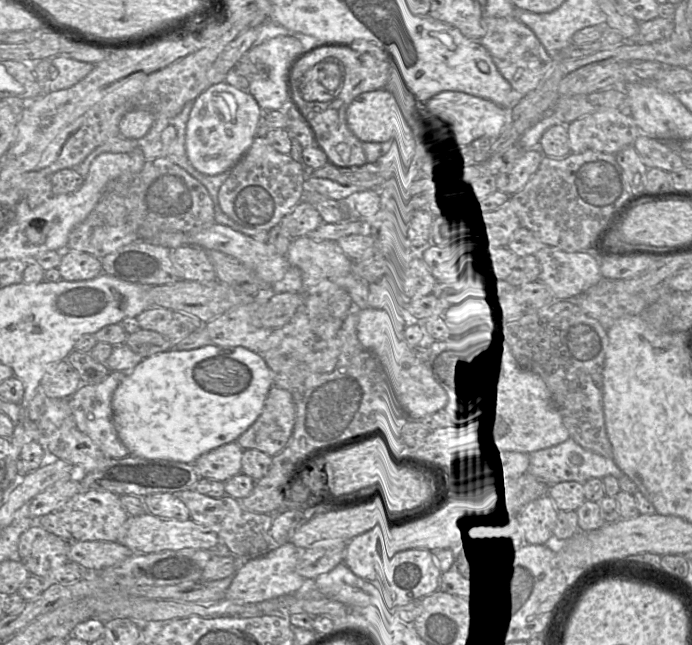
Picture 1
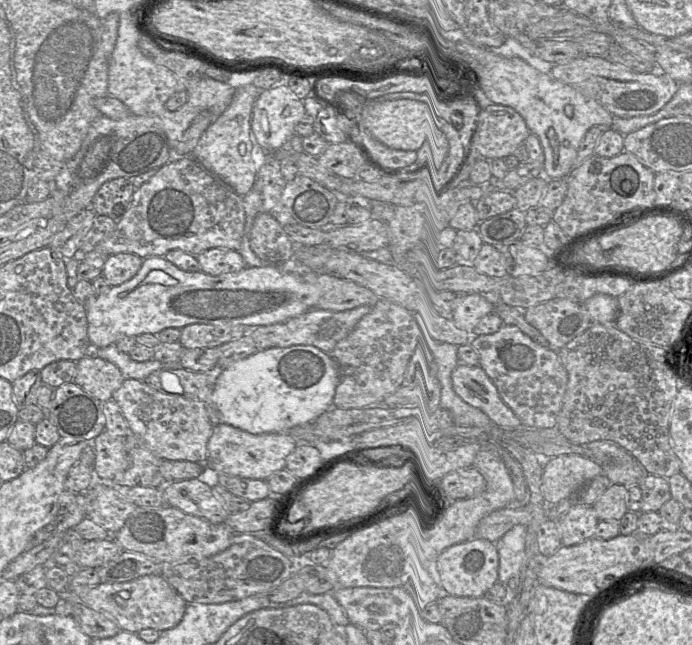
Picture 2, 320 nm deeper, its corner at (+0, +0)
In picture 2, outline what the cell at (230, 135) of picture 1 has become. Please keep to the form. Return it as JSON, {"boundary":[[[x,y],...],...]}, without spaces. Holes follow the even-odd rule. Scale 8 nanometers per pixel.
{"boundary":[[[287,86],[262,90],[251,116],[251,130],[266,152],[281,149],[296,135],[296,126],[306,117],[303,100]]]}

